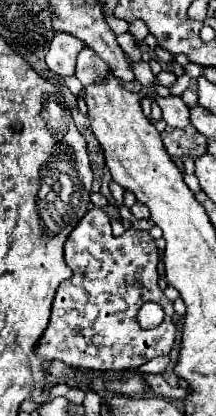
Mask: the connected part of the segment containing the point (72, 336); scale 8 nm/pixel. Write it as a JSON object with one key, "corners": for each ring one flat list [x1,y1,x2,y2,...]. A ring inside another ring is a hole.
{"corners":[[95,206,91,208,79,224,73,228,65,242,65,262,71,266,73,276,65,280,55,296,53,310,51,310,51,322,39,340,37,356,43,360,61,360,67,366,75,368,89,368,89,370,131,370,139,368,151,358,167,356,175,342,175,326,171,322,175,314,173,302,167,300,163,290,157,286,157,248,155,240,149,236,149,232,139,232,135,228,125,230,119,238,111,232,111,218,119,218,117,206],[145,302,157,302,165,310,165,320,157,328,143,330,137,324,137,312]]}

